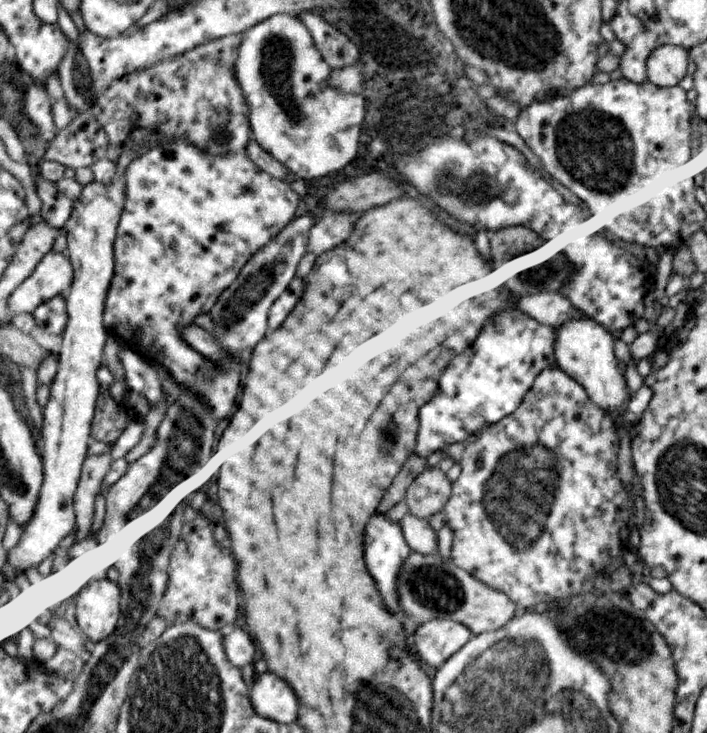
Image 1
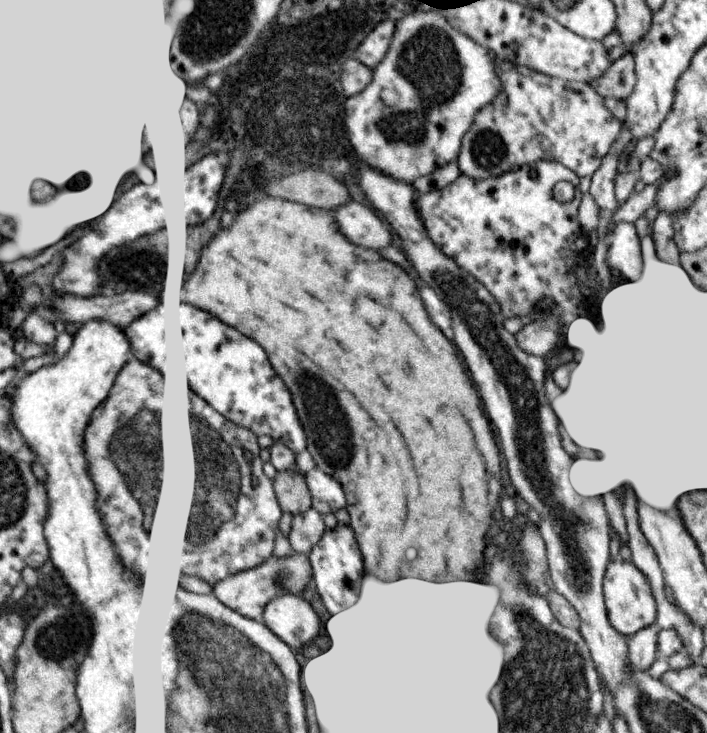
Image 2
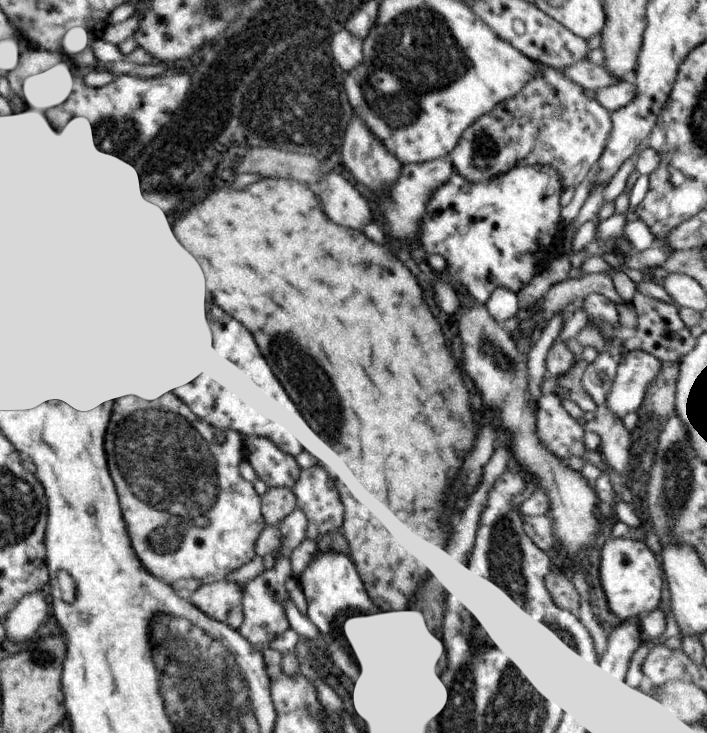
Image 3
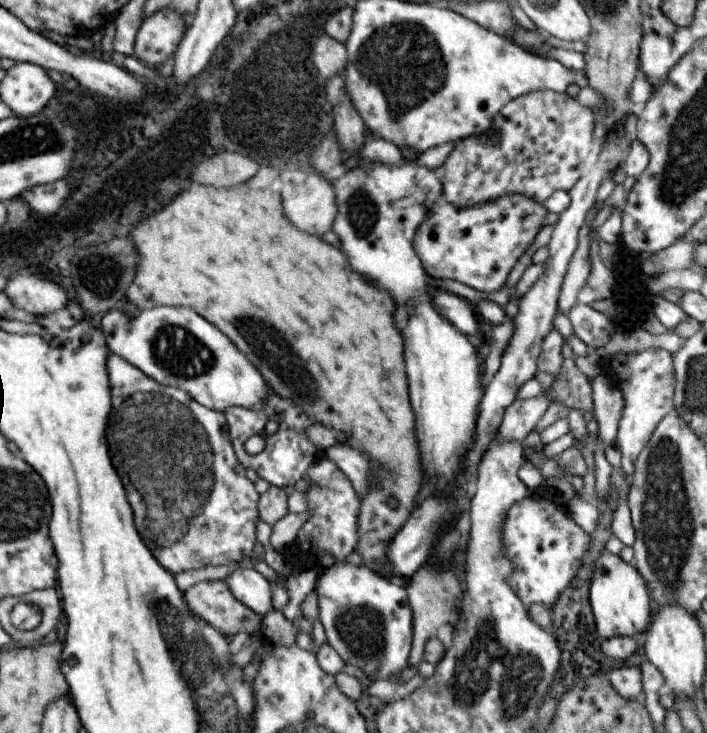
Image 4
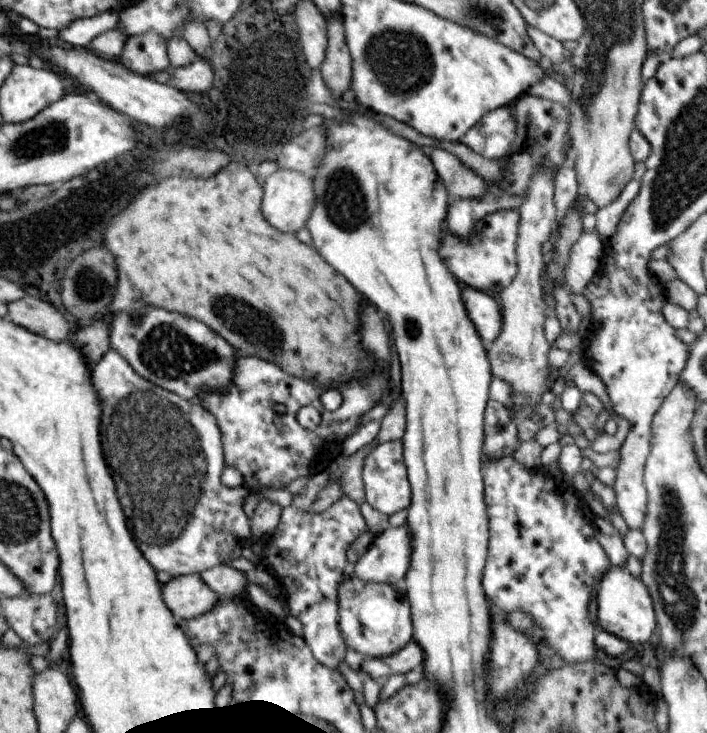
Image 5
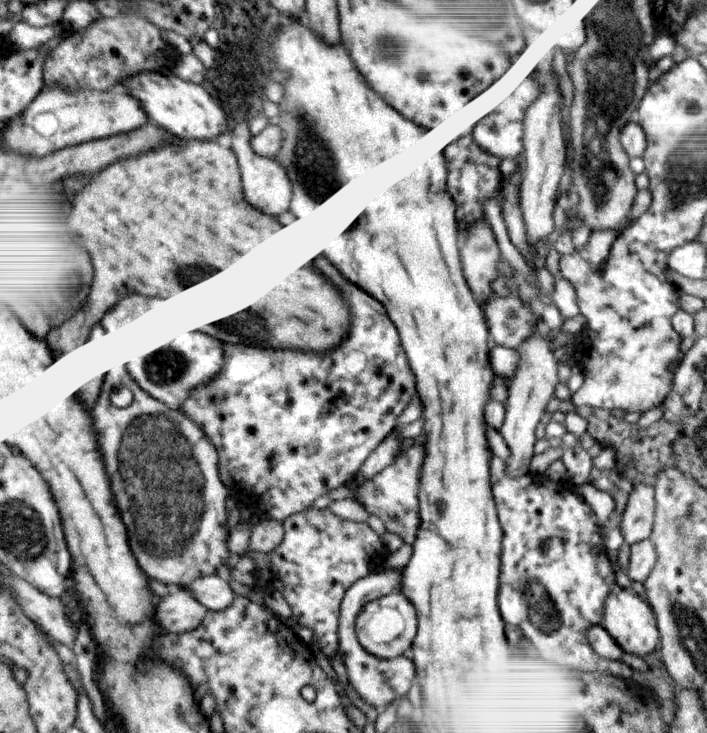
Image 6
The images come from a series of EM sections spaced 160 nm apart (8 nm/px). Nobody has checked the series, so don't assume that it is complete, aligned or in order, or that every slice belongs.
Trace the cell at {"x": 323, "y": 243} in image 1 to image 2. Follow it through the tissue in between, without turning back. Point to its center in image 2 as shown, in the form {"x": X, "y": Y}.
{"x": 360, "y": 225}

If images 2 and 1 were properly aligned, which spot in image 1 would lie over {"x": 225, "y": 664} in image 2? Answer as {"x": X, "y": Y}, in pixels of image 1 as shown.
{"x": 508, "y": 676}

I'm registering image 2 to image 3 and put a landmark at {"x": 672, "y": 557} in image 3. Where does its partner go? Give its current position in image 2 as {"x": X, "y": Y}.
{"x": 673, "y": 576}

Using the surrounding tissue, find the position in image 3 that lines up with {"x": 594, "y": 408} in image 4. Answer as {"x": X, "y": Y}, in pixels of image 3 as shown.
{"x": 602, "y": 398}

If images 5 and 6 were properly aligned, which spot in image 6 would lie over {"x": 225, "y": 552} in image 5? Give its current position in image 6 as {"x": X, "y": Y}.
{"x": 237, "y": 569}

